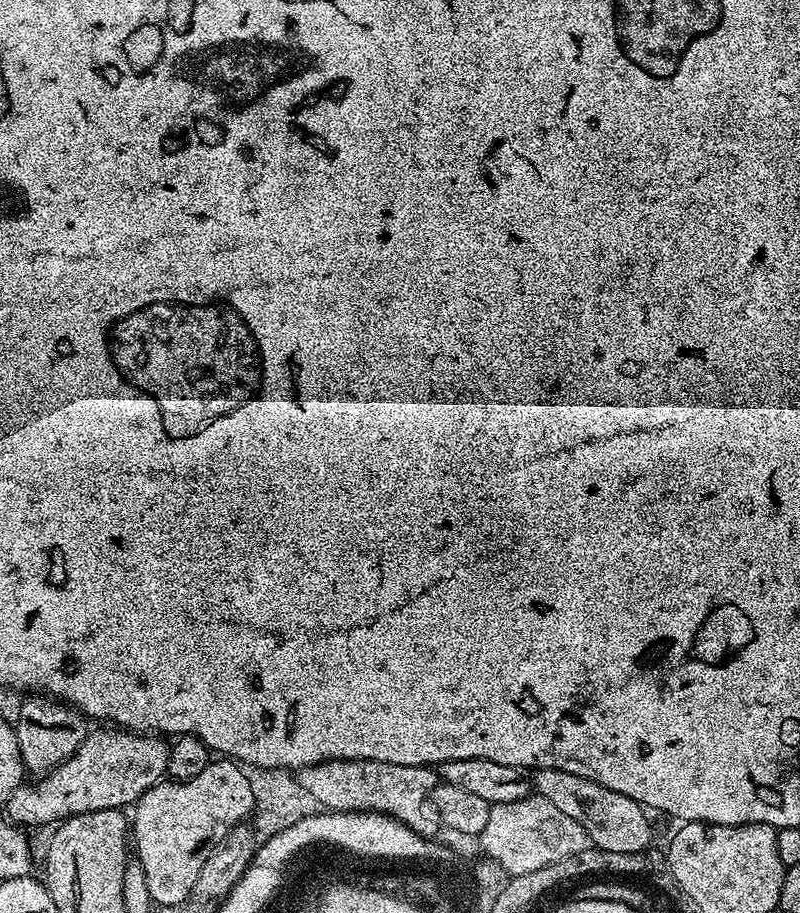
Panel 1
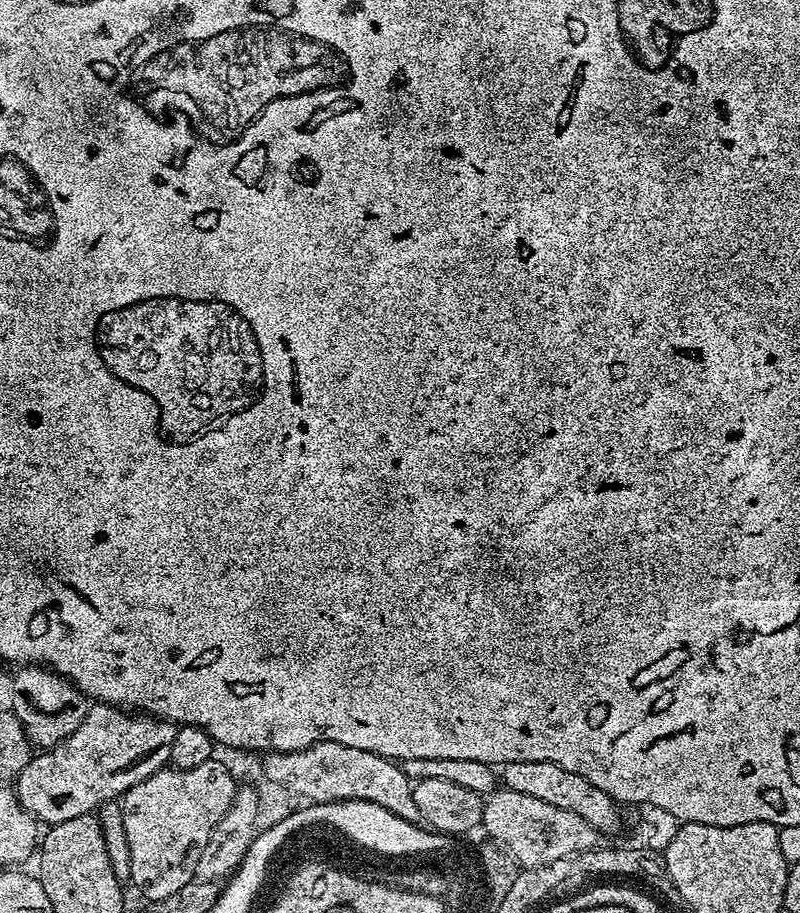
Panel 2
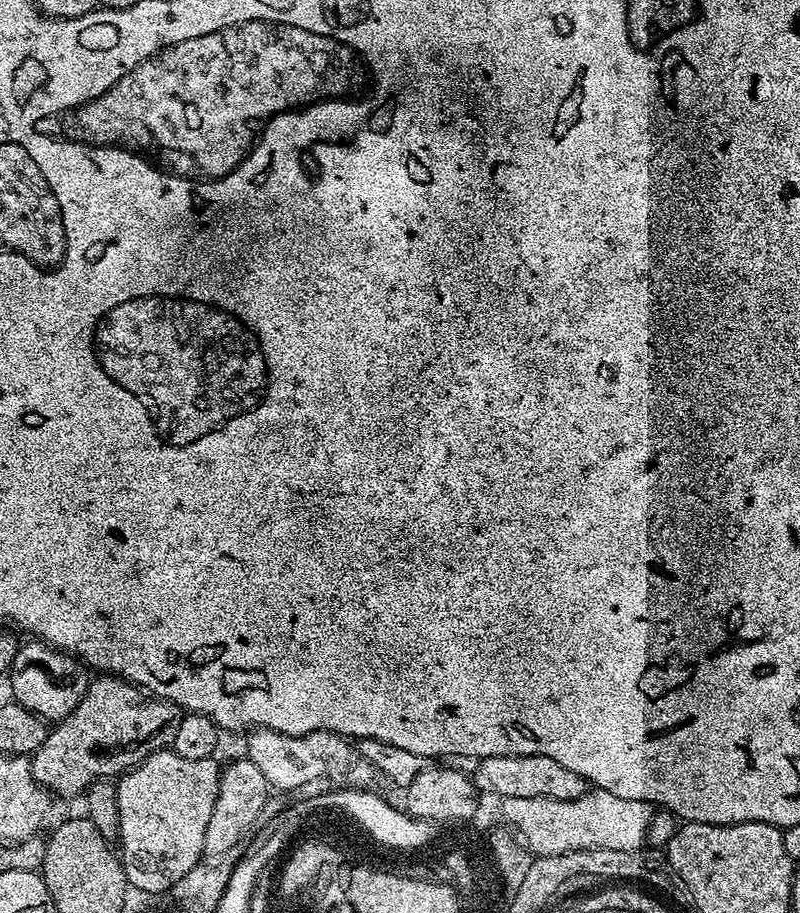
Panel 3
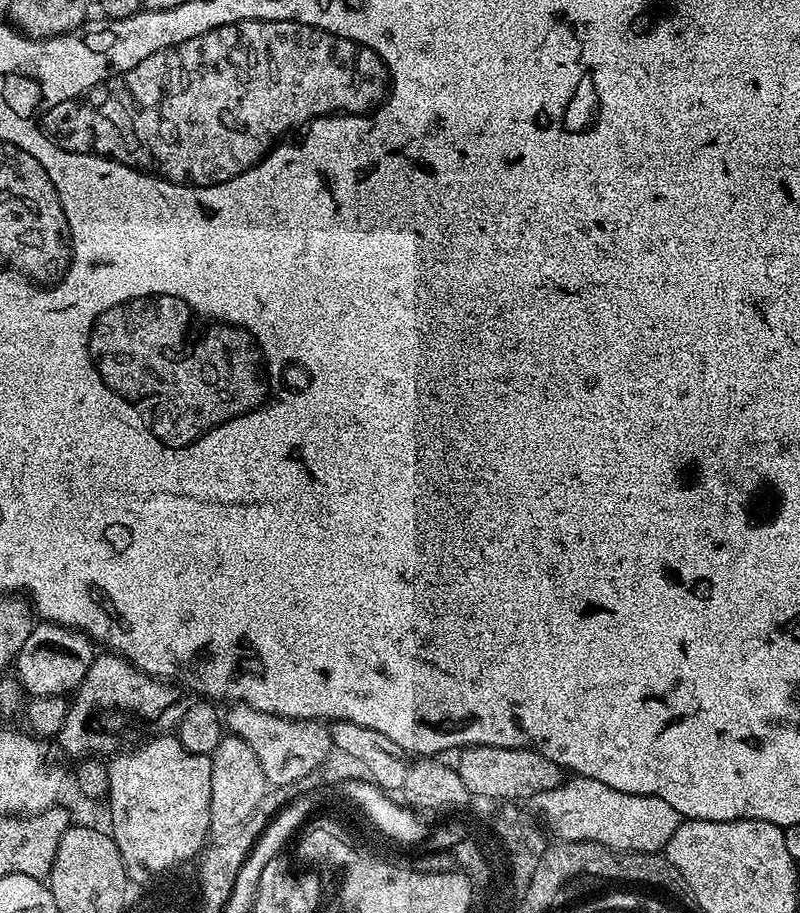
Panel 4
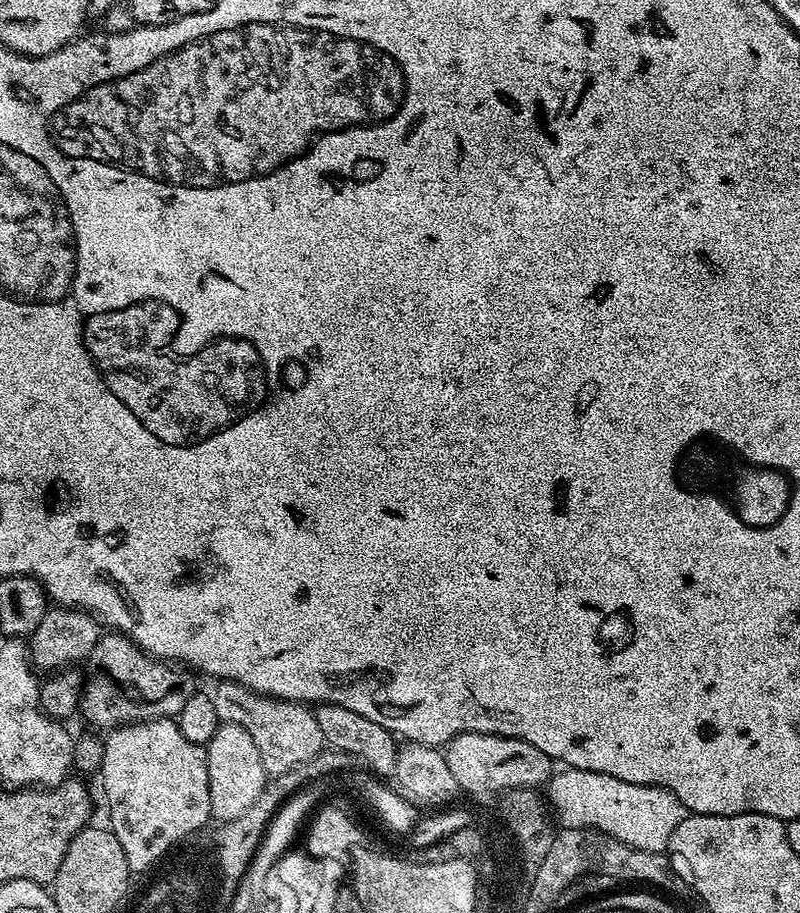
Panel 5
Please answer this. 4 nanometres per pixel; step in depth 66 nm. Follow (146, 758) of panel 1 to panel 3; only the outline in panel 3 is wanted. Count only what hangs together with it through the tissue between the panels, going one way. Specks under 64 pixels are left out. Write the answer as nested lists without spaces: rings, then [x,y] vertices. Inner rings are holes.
[[[97,675],[89,683],[82,702],[78,702],[76,709],[49,731],[46,742],[42,742],[39,750],[32,753],[30,759],[36,783],[57,797],[79,797],[87,792],[96,780],[119,778],[130,769],[139,766],[148,756],[165,751],[178,734],[181,715],[182,710],[177,704],[153,696],[143,688],[137,688],[135,684],[121,680],[119,676]]]

